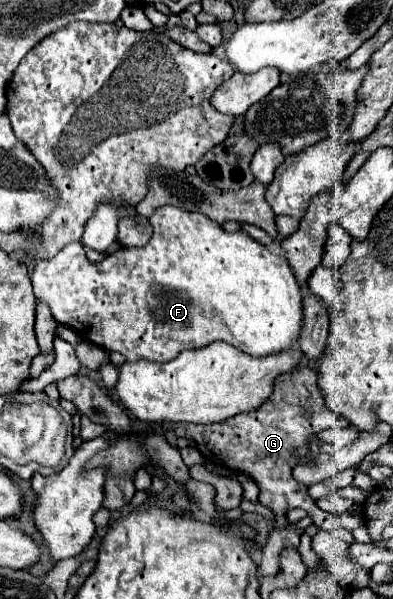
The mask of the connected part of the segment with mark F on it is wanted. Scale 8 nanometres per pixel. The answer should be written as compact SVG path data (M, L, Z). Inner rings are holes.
M162 205L160 209L156 209L156 213L150 217L150 223L152 223L154 233L152 233L152 239L142 249L118 249L116 253L108 255L100 263L92 263L84 255L84 249L82 249L80 243L70 243L56 257L52 257L50 261L38 261L36 267L34 267L34 273L32 273L34 295L50 305L52 315L60 325L66 325L66 327L74 329L80 337L84 337L84 341L90 341L94 345L102 345L100 349L104 349L108 353L112 353L112 351L122 353L126 357L126 361L146 359L146 361L166 363L166 361L172 361L184 349L206 347L214 341L226 341L226 343L234 345L236 349L240 349L248 355L254 355L254 357L286 351L286 349L296 345L298 335L300 335L300 327L302 327L302 293L300 293L300 285L296 283L296 277L294 277L294 273L292 273L292 269L290 269L290 265L288 265L288 261L282 253L272 251L270 247L254 241L242 229L234 231L234 233L228 233L220 225L216 225L216 221L212 221L210 217L204 217L202 213L176 209L174 205Z

